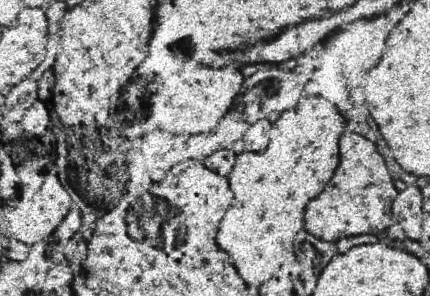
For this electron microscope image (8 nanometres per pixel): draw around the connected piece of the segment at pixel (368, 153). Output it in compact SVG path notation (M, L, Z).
M344 134L340 140L340 164L330 184L306 204L302 212L304 230L322 242L338 242L356 234L380 234L392 224L392 200L398 190L392 184L384 156L378 148L358 134Z

